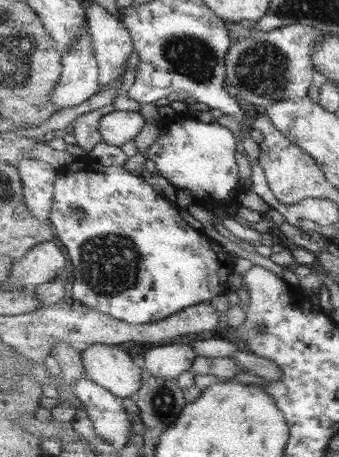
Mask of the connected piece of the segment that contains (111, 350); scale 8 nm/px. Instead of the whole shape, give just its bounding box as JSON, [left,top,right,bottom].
[81,344,143,399]

